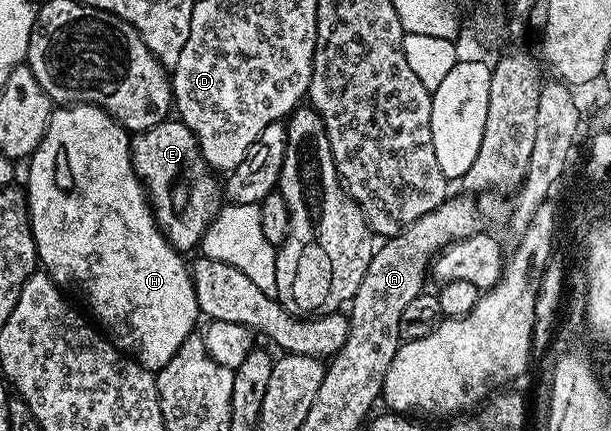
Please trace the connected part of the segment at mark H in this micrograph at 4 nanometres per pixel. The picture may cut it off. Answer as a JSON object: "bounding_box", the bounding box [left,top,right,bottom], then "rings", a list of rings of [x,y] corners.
{"bounding_box":[25,103,201,369],"rings":[[[91,103],[63,105],[52,110],[51,120],[45,129],[45,137],[41,137],[41,145],[37,145],[37,149],[29,157],[27,165],[27,183],[25,182],[27,212],[31,218],[35,253],[42,270],[51,276],[53,282],[62,285],[64,288],[76,287],[87,298],[92,313],[99,318],[100,324],[98,323],[98,326],[102,328],[107,338],[120,351],[130,355],[136,363],[140,363],[148,369],[158,369],[169,365],[169,361],[173,361],[177,349],[181,349],[181,345],[196,330],[195,322],[201,319],[201,312],[197,301],[197,293],[193,289],[188,260],[183,260],[186,258],[176,251],[175,247],[163,235],[159,224],[155,222],[155,212],[151,210],[143,181],[137,177],[137,173],[133,169],[131,135],[109,112],[103,111],[100,107],[94,107]]]}

